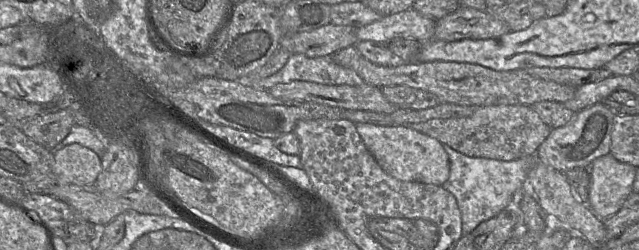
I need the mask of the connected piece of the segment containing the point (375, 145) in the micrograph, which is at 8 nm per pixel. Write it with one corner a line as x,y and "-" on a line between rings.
355,124
356,131
378,165
388,175
404,182
420,182
441,186
450,174
450,162
443,144
416,130
403,126

